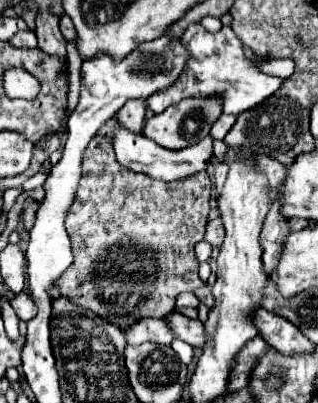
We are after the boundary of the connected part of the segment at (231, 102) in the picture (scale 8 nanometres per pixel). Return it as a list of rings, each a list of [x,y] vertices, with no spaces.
[[[193,23],[183,33],[183,45],[191,51],[187,71],[179,77],[175,87],[155,93],[151,97],[151,101],[147,101],[147,105],[155,113],[161,113],[169,105],[175,105],[187,97],[209,97],[215,93],[223,93],[223,113],[239,115],[239,113],[249,111],[249,109],[261,105],[263,101],[267,101],[283,85],[283,79],[261,73],[257,69],[255,61],[245,57],[243,43],[231,27],[221,27],[221,31],[209,33],[201,23]]]

